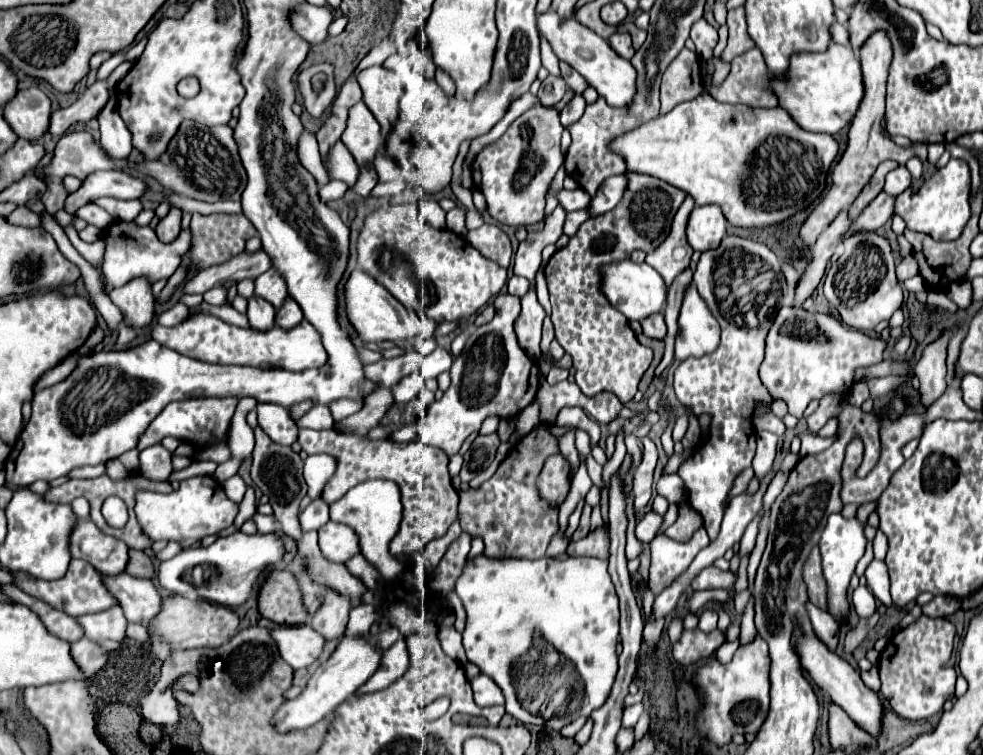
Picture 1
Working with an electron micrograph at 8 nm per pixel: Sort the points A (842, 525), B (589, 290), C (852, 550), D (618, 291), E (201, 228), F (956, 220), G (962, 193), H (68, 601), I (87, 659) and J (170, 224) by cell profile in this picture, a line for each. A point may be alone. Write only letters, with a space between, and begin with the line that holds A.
A C
B
D
E
F G
H
I
J

